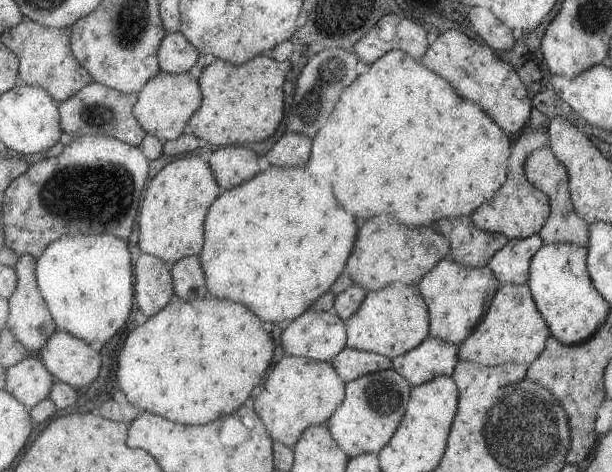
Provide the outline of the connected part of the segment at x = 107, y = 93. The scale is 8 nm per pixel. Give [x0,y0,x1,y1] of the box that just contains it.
[60,80,148,147]

